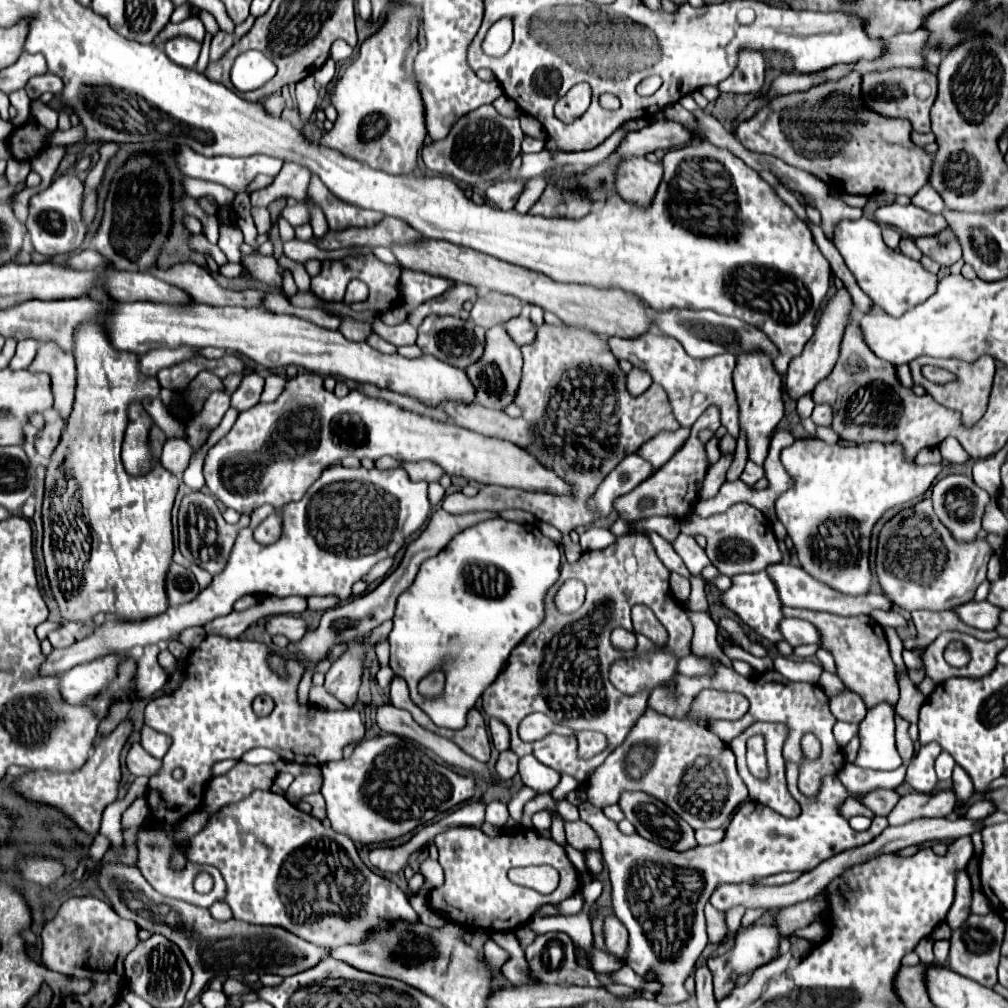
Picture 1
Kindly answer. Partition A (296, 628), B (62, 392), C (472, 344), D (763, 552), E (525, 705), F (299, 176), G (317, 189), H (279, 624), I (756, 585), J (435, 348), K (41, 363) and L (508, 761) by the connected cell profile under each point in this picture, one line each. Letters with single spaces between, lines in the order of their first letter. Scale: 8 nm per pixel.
A H
B K
C J
D
E
F
G
I
L

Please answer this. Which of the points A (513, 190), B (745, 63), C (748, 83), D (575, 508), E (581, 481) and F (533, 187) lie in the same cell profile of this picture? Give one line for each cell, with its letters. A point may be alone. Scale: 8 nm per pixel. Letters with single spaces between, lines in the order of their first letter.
A
B C
D E
F

